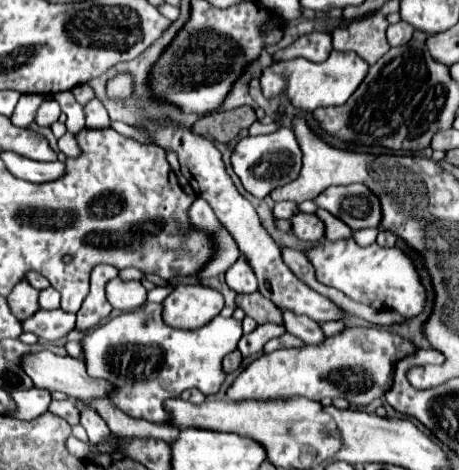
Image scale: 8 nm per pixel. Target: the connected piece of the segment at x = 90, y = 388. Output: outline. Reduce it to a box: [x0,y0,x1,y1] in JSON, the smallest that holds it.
[21,351,107,399]

